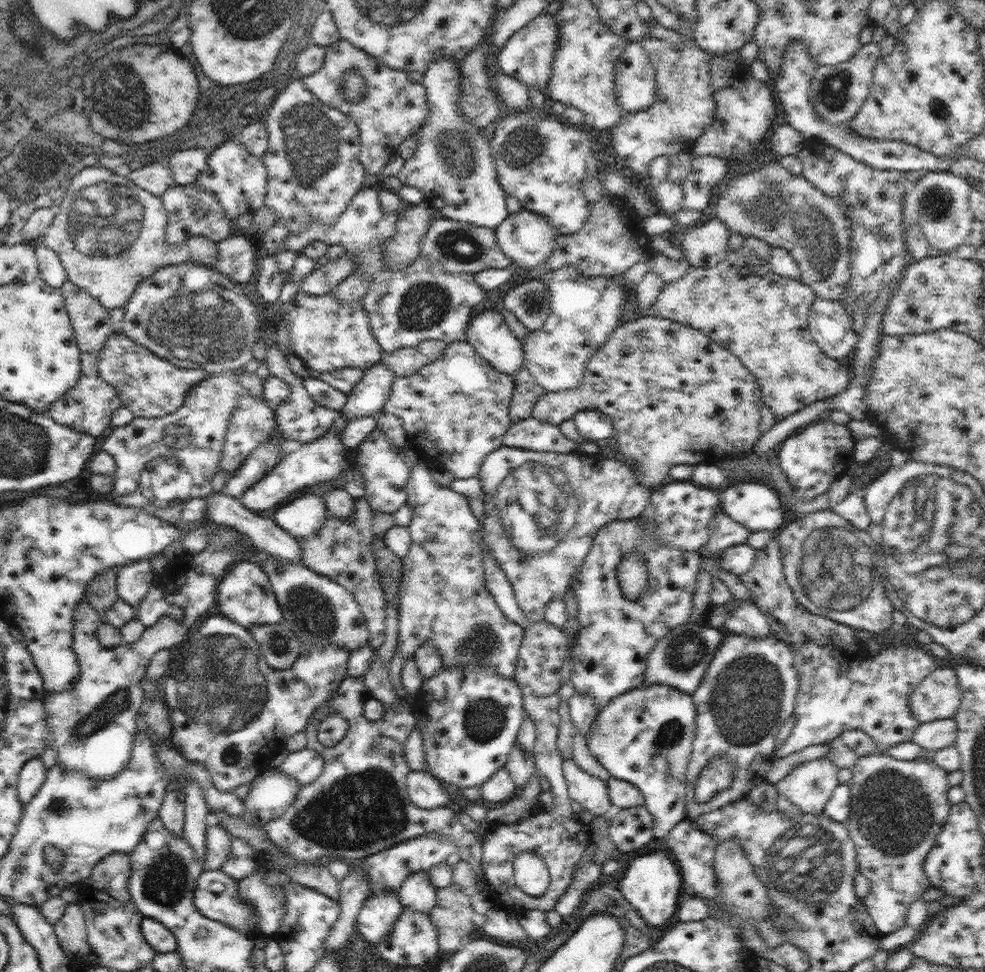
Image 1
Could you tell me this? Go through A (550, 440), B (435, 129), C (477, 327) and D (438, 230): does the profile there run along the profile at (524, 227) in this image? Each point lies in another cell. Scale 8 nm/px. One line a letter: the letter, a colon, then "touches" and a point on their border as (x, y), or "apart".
A: apart
B: touches (502, 221)
C: apart
D: touches (500, 247)

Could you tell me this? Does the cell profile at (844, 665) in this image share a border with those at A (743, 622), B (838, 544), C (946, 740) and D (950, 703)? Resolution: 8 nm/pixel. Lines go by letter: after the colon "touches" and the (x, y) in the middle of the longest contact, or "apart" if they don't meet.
A: touches (765, 616)
B: touches (795, 596)
C: touches (915, 731)
D: touches (913, 692)

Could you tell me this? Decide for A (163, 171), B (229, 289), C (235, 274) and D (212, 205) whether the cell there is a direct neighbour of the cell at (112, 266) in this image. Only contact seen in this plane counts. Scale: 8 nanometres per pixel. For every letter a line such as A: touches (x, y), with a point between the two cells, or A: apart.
A: touches (143, 189)
B: touches (160, 267)
C: touches (217, 255)
D: touches (187, 237)

